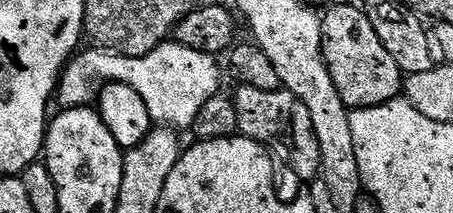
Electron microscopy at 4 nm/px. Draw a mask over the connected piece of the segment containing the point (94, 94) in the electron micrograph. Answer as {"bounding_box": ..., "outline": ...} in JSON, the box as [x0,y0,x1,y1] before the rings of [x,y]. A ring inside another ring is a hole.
{"bounding_box":[55,41,222,129],"outline":[[[175,41],[161,43],[146,53],[146,57],[126,57],[113,55],[110,51],[91,50],[81,50],[60,72],[55,98],[64,109],[95,104],[105,84],[121,83],[130,85],[130,89],[134,89],[134,93],[146,101],[153,124],[183,129],[191,128],[202,105],[222,91],[217,56],[198,53],[198,49],[186,49],[186,45]]]}

